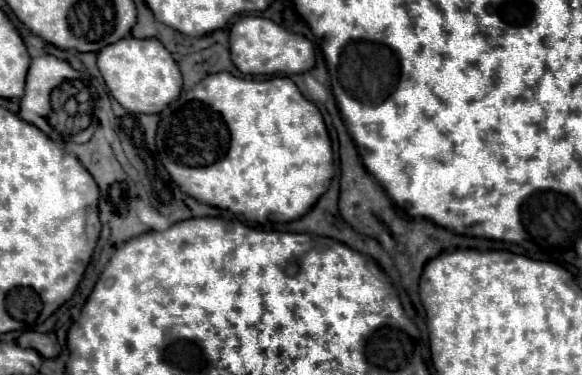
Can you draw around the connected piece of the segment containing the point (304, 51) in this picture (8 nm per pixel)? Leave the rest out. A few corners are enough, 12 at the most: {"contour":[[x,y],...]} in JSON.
{"contour":[[262,16],[230,30],[242,74],[302,74],[314,44]]}

